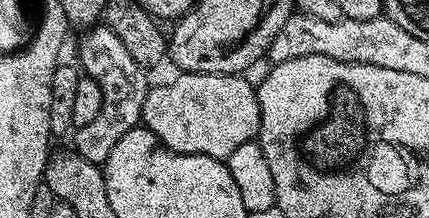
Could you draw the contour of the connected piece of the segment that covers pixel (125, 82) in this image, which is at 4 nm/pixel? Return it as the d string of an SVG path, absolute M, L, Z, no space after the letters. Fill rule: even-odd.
M95 24L83 34L86 35L78 46L79 60L77 61L85 77L96 80L96 84L100 84L100 96L104 96L104 104L100 104L100 112L90 123L77 127L73 131L72 150L84 160L101 166L108 160L112 148L116 148L116 143L141 123L148 89L147 71L138 66L136 60L132 60L131 53L124 48L123 41L116 36L116 32L110 26Z

